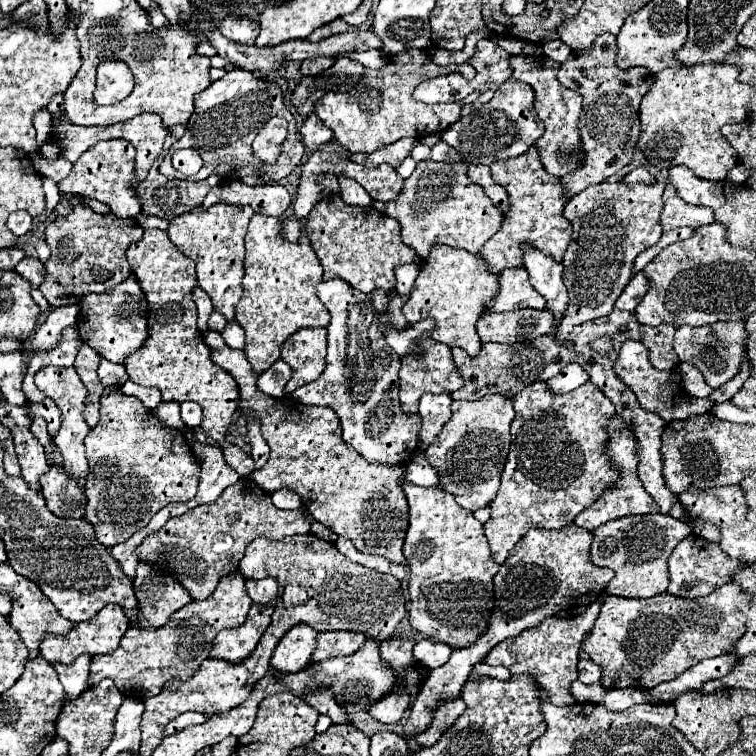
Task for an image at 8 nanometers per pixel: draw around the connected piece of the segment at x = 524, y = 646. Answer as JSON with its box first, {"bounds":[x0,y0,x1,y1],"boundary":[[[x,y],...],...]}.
{"bounds":[483,602,601,706],"boundary":[[[593,602],[587,606],[587,610],[579,616],[569,618],[545,618],[539,626],[531,630],[523,630],[523,634],[515,638],[507,638],[507,642],[499,642],[491,654],[483,660],[489,666],[505,666],[511,670],[511,674],[527,674],[539,682],[549,694],[553,704],[557,706],[569,706],[575,700],[571,698],[569,684],[577,680],[577,662],[579,662],[579,648],[581,642],[587,638],[587,634],[593,628],[593,622],[601,610],[601,602]]]}

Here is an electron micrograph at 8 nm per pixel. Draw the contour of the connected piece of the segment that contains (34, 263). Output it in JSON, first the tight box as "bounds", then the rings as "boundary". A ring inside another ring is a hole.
{"bounds":[15,256,45,288],"boundary":[[[25,256],[19,264],[17,264],[17,268],[15,268],[25,280],[29,280],[31,282],[31,286],[33,288],[37,288],[41,282],[43,282],[43,278],[45,278],[45,266],[37,260],[37,258],[31,258],[31,256]]]}

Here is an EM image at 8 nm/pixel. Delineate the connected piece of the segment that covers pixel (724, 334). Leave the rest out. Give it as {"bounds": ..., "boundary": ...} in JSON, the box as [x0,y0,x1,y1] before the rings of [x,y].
{"bounds":[675,322,747,388],"boundary":[[[715,322],[711,326],[701,328],[679,326],[675,332],[675,352],[679,356],[679,362],[693,364],[703,374],[705,382],[711,388],[723,386],[739,372],[745,346],[747,346],[745,322]]]}

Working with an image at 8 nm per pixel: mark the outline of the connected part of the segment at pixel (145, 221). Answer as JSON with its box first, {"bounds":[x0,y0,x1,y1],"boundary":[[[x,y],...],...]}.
{"bounds":[136,212,168,230],"boundary":[[[141,212],[136,218],[137,223],[145,230],[147,228],[159,228],[165,230],[168,227],[168,221],[157,216],[146,215]]]}

